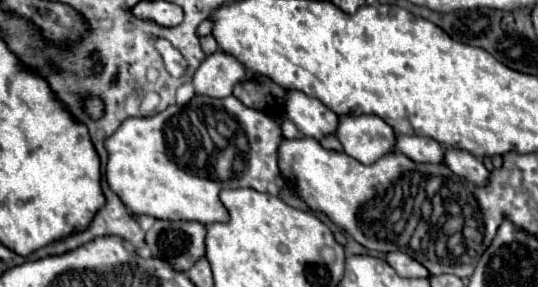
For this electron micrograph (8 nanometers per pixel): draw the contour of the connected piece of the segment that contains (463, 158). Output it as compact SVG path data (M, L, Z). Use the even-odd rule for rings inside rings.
M447 149L445 163L455 175L461 175L463 179L469 179L471 183L477 183L477 187L485 187L485 179L489 179L489 171L485 169L483 161L475 155L459 149Z

